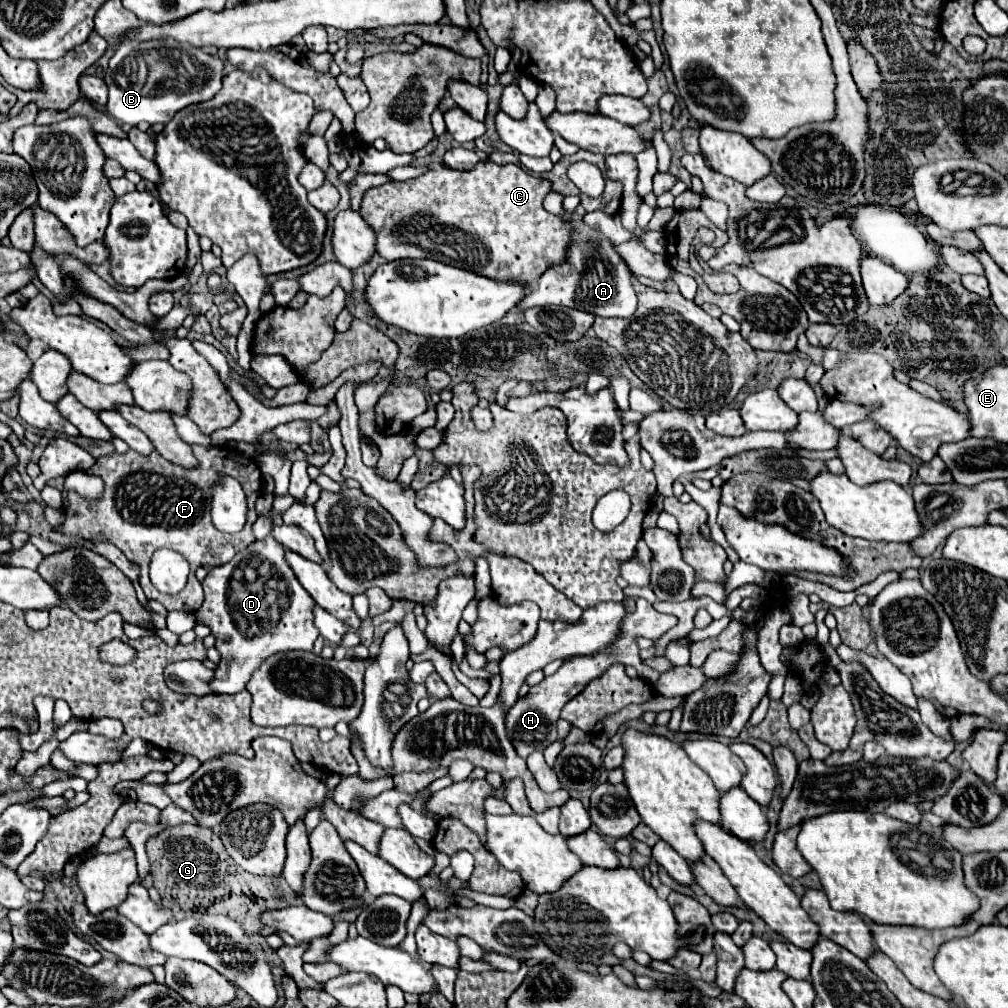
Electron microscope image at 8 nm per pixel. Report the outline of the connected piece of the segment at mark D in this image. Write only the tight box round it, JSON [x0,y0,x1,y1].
[194,535,318,693]

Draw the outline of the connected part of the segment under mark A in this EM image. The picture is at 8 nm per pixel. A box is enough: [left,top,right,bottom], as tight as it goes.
[516,191,636,317]

